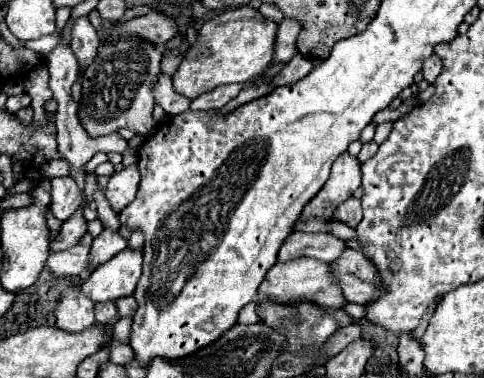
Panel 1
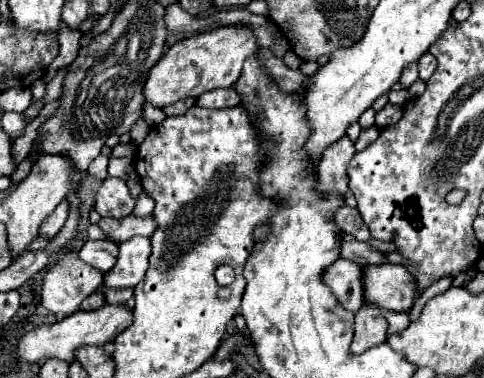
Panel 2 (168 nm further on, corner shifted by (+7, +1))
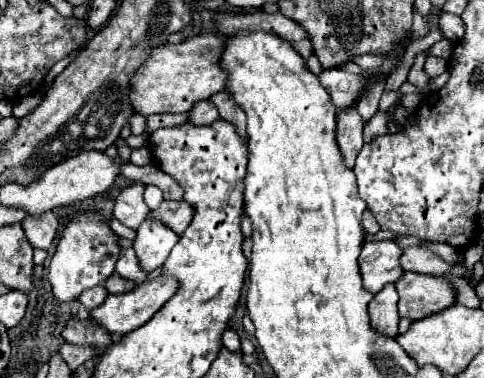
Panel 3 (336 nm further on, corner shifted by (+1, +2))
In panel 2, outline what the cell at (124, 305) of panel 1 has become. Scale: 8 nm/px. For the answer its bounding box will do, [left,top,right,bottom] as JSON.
[104,289,132,305]

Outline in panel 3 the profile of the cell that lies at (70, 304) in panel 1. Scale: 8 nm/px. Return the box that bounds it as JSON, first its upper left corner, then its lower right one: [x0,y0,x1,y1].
[50,212,120,302]

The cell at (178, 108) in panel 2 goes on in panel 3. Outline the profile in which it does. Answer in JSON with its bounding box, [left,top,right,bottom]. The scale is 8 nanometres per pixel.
[188,100,218,124]

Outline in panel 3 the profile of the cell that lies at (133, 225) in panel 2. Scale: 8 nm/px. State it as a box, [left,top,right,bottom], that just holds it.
[150,200,194,234]

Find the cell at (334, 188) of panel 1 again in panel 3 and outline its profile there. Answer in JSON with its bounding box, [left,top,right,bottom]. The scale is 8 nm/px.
[336,108,364,168]

